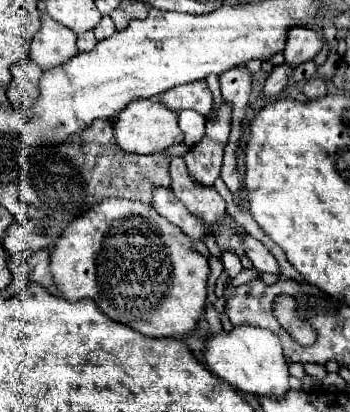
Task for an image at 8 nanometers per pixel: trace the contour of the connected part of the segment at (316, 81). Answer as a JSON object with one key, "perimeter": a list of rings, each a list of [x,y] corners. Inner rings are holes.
{"perimeter":[[[311,78],[305,86],[303,86],[303,94],[307,96],[307,100],[317,100],[321,96],[325,96],[327,92],[327,86],[321,78]]]}

